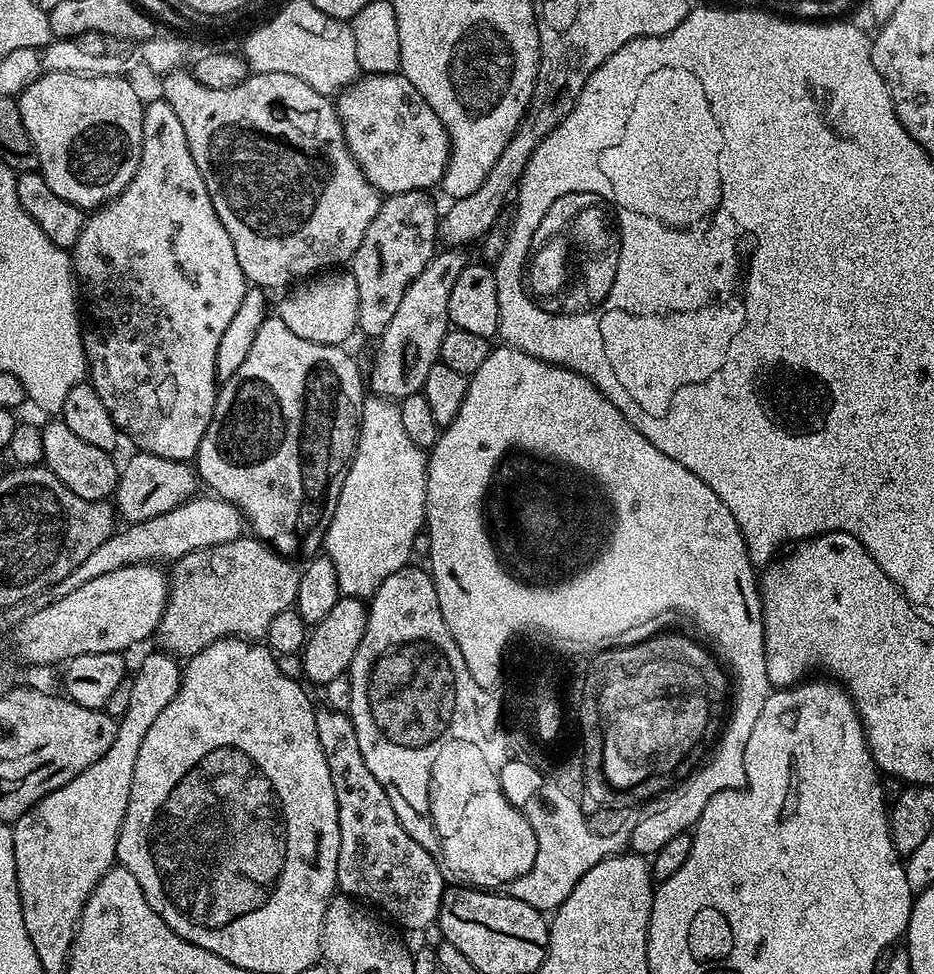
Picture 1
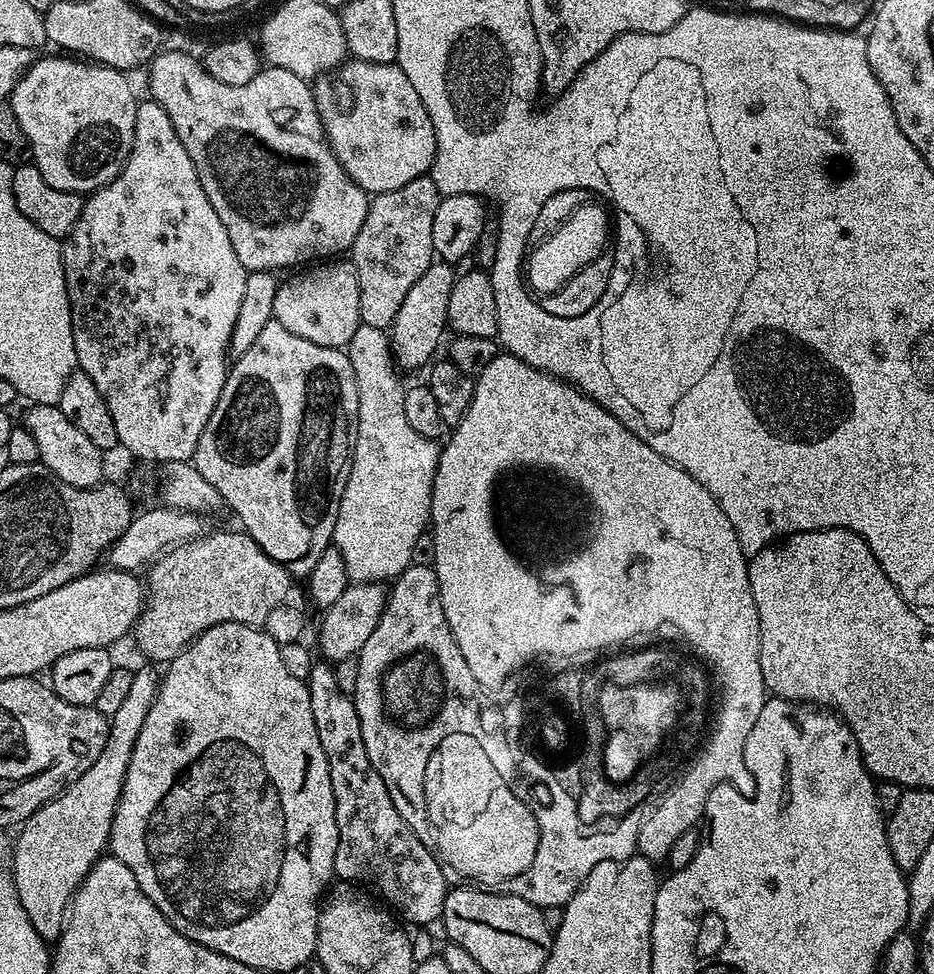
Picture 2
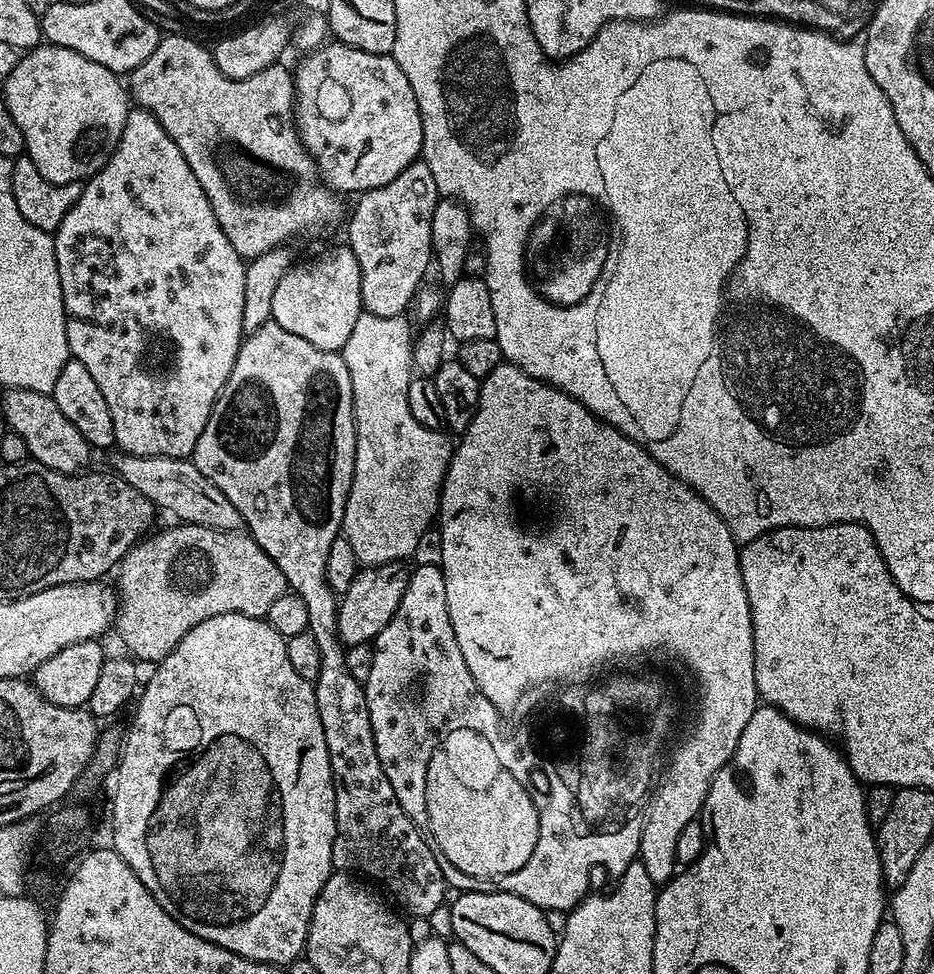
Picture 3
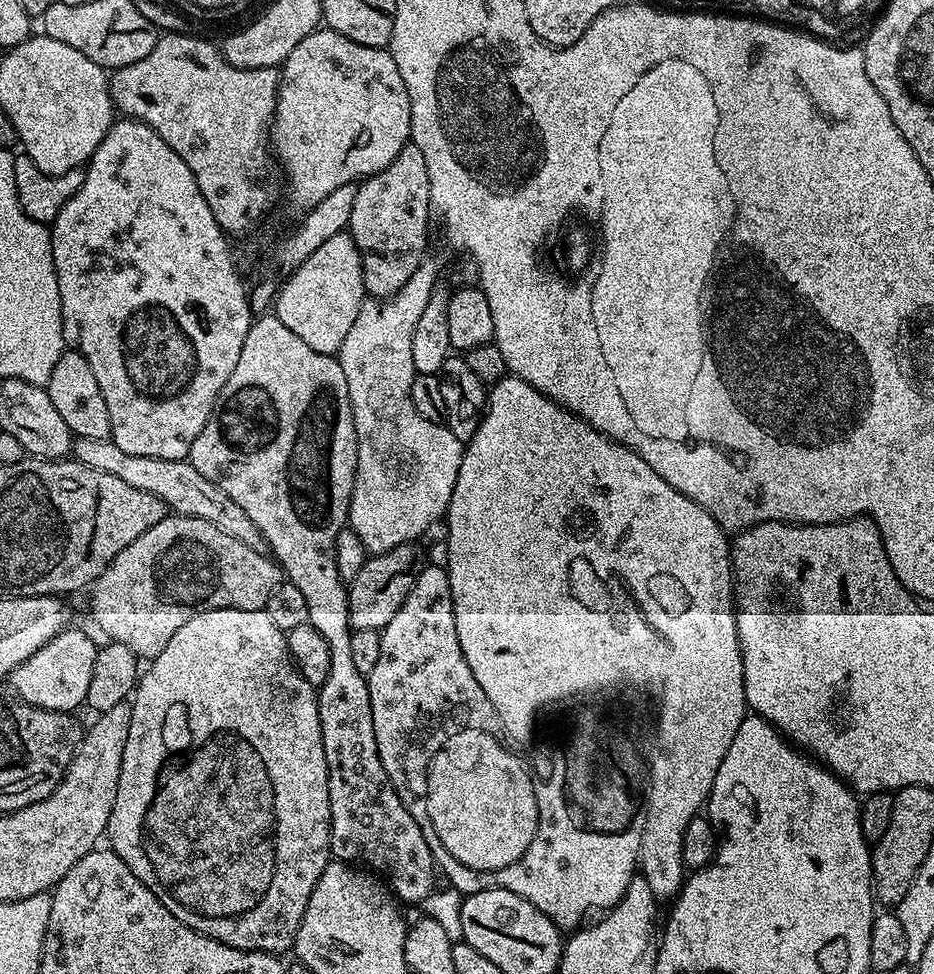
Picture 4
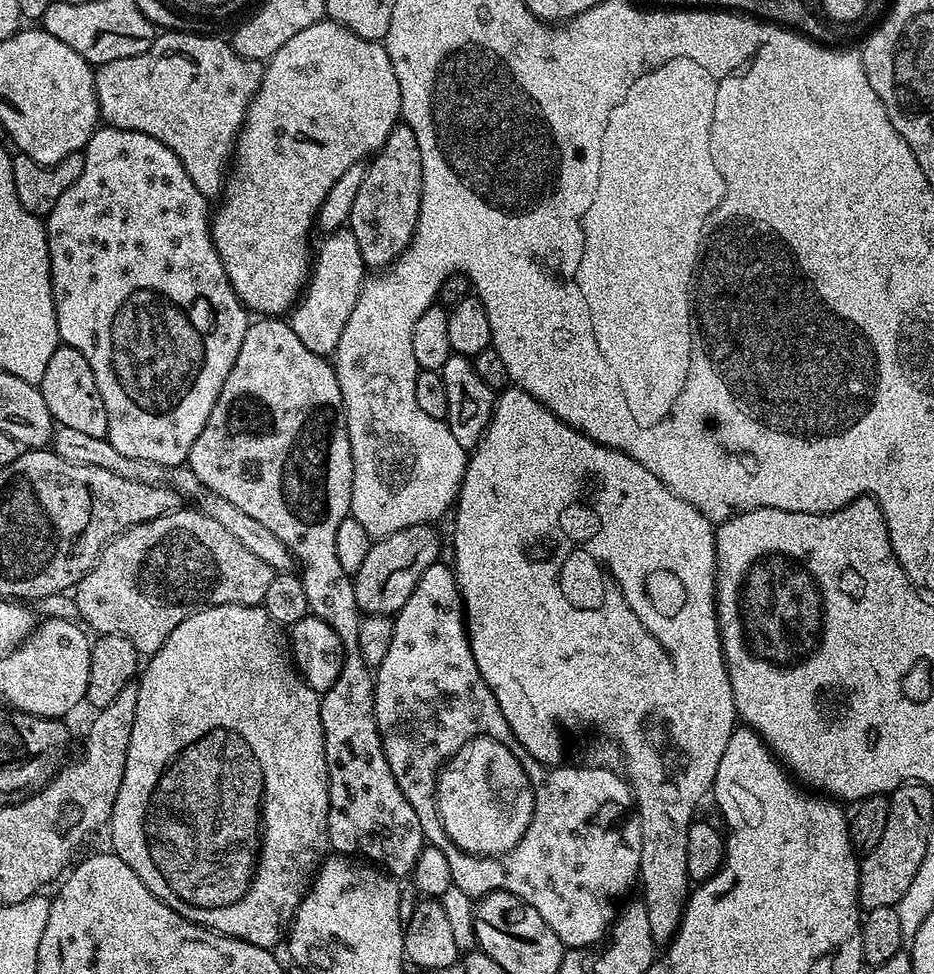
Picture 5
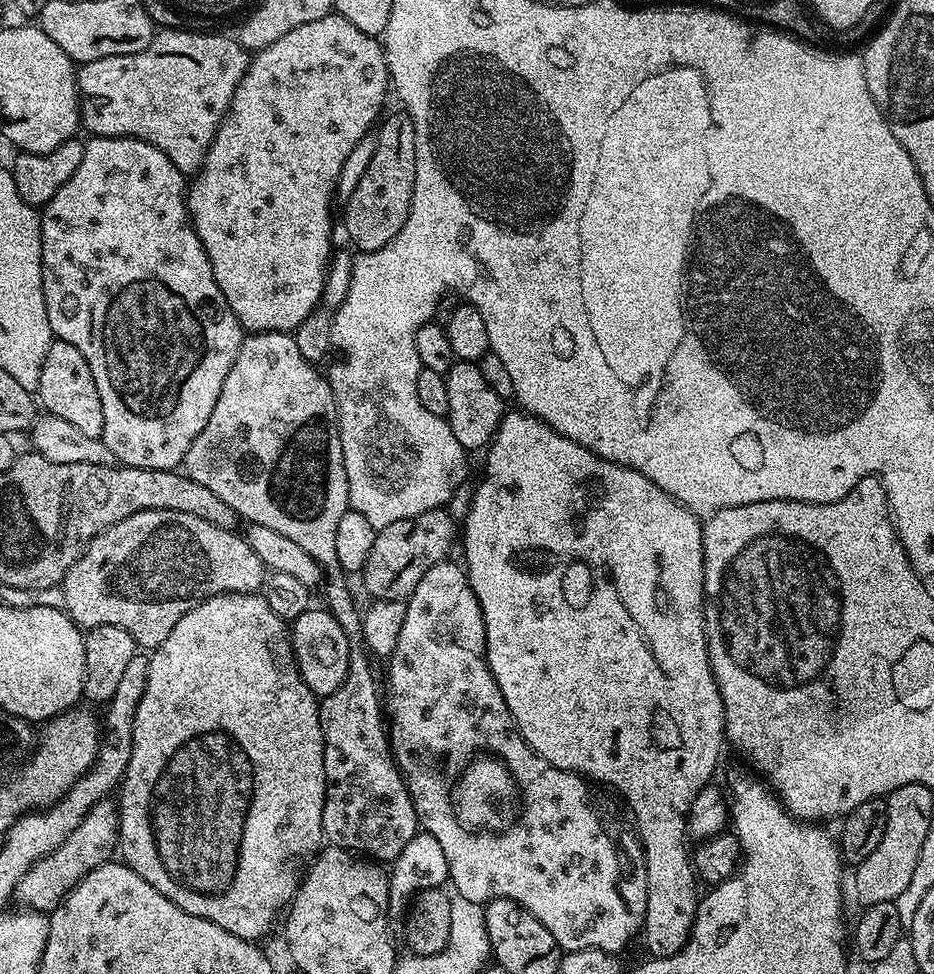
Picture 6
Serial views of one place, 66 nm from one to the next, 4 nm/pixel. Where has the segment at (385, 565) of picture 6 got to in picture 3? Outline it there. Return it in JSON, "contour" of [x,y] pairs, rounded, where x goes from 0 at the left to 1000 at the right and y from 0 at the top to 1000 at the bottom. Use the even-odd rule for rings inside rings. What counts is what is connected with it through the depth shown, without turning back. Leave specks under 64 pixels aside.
{"contour":[[[431,578],[400,580],[387,582],[375,598],[374,605],[363,613],[362,643],[360,649],[365,661],[393,661],[401,658],[403,653],[418,639],[418,634],[426,626],[426,618],[430,618],[430,610],[435,610],[435,602],[439,590]]]}

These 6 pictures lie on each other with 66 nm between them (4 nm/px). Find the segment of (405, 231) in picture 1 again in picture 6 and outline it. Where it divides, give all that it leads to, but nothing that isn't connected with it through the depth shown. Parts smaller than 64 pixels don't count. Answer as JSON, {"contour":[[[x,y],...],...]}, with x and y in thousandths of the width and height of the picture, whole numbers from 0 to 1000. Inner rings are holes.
{"contour":[[[425,113],[421,119],[412,118],[401,137],[403,153],[396,162],[396,171],[388,179],[388,187],[375,199],[368,213],[368,234],[377,245],[376,254],[382,260],[409,257],[430,236],[439,220],[439,207],[445,178],[445,151],[443,125],[437,116]]]}

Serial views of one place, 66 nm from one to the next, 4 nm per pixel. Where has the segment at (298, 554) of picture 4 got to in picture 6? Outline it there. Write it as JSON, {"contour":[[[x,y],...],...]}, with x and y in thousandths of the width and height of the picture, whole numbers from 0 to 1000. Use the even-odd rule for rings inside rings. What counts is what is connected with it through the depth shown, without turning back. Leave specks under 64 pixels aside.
{"contour":[[[306,341],[262,344],[255,368],[251,368],[251,376],[246,376],[242,392],[238,392],[238,405],[233,405],[233,413],[229,413],[225,433],[221,433],[221,437],[216,437],[216,446],[208,450],[195,480],[208,495],[233,507],[242,520],[253,525],[258,535],[298,544],[298,548],[319,556],[332,573],[340,576],[344,584],[355,583],[358,587],[349,591],[349,624],[360,632],[368,648],[381,651],[385,648],[388,628],[384,623],[381,625],[381,616],[373,605],[374,592],[360,585],[363,577],[359,568],[359,549],[362,536],[375,522],[364,434],[355,391],[340,379],[337,373],[323,366],[316,344]],[[377,663],[369,699],[362,708],[343,719],[351,804],[345,848],[352,868],[389,877],[403,885],[421,885],[445,858],[448,847],[441,816],[420,779],[413,735],[409,730],[409,706],[403,703],[403,694],[393,677],[389,664]]]}

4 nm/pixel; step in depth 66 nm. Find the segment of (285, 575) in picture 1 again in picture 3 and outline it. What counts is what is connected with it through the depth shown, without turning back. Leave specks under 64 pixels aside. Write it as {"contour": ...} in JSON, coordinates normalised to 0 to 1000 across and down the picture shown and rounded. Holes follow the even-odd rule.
{"contour":[[[188,536],[185,539],[185,542],[173,543],[168,550],[160,549],[151,553],[134,569],[123,588],[122,604],[126,609],[126,623],[122,649],[128,652],[130,659],[138,665],[136,668],[150,680],[176,678],[178,671],[182,671],[182,667],[186,667],[186,663],[191,663],[191,659],[195,659],[195,655],[199,655],[199,651],[203,651],[212,639],[221,639],[221,634],[247,628],[286,633],[289,621],[306,607],[302,585],[293,581],[293,577],[269,549],[239,546],[200,536]]]}

